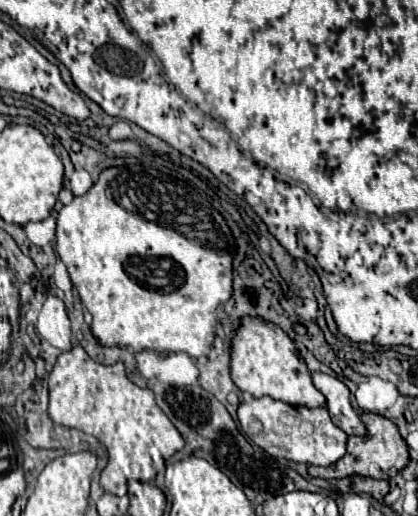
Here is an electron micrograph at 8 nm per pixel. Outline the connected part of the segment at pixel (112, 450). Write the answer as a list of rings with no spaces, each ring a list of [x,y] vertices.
[[[74,346],[68,352],[62,352],[50,372],[50,418],[62,426],[78,428],[82,432],[94,434],[108,448],[108,464],[102,470],[100,486],[116,496],[124,496],[126,476],[124,462],[130,460],[134,438],[154,442],[162,458],[168,460],[172,454],[184,448],[184,440],[174,428],[174,424],[158,410],[154,392],[148,388],[138,388],[126,378],[124,364],[116,362],[104,366],[94,362],[82,346]]]

